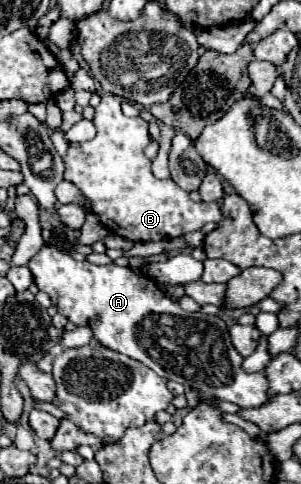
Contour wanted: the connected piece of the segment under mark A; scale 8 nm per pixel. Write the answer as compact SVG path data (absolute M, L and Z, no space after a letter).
M50 244L42 246L28 262L28 268L36 286L50 296L58 312L76 326L90 326L94 338L110 350L140 360L166 380L234 402L240 408L256 408L268 400L266 376L242 370L242 356L230 342L226 322L220 316L182 310L180 304L168 298L146 274L116 264L94 266L86 260L78 262Z

